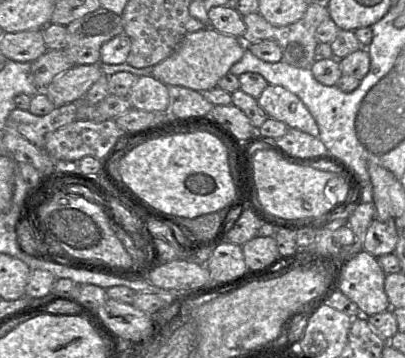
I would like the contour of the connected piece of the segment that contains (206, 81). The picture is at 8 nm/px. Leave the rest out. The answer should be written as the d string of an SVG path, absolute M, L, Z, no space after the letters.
M206 27L187 34L168 58L151 67L150 76L166 86L180 86L198 92L207 91L217 87L218 81L242 58L245 49L246 44L241 39Z

